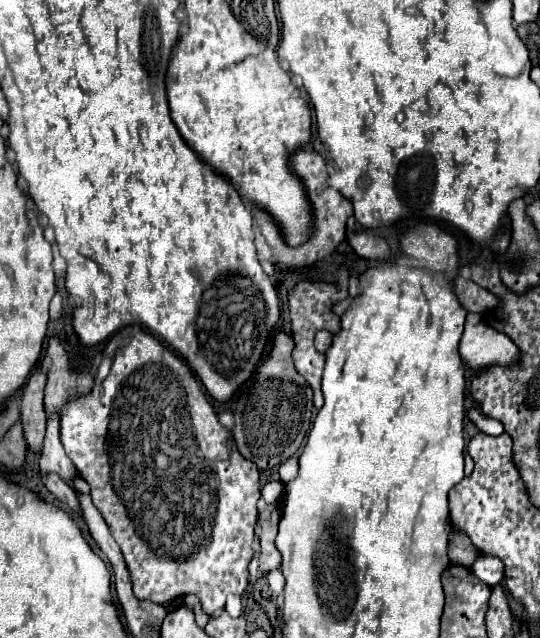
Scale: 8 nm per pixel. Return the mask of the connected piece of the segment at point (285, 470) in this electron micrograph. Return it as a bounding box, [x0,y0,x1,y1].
[278,455,298,483]

